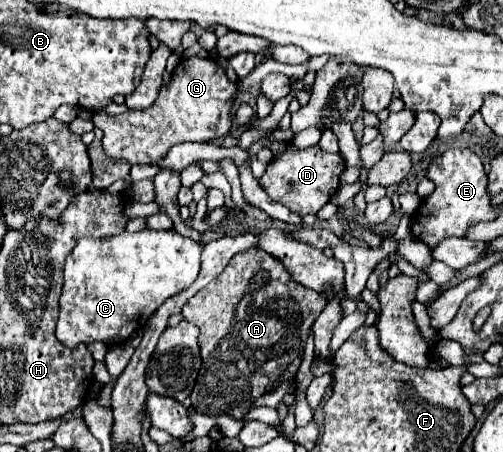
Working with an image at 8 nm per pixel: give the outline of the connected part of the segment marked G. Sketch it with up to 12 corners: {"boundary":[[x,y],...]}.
{"boundary":[[181,59],[143,111],[93,113],[103,151],[131,165],[231,129],[237,83]]}

